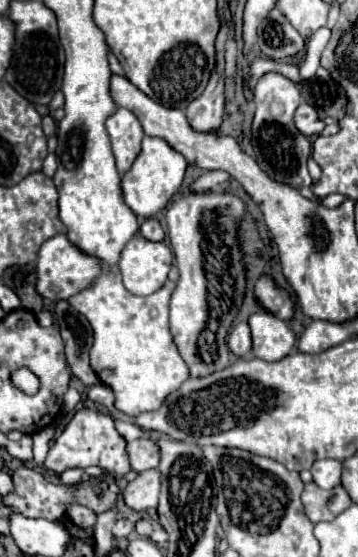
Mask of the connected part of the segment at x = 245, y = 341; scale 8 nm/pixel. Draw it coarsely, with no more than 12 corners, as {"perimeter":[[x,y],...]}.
{"perimeter":[[236,323],[228,337],[228,347],[238,357],[252,351],[250,327]]}

